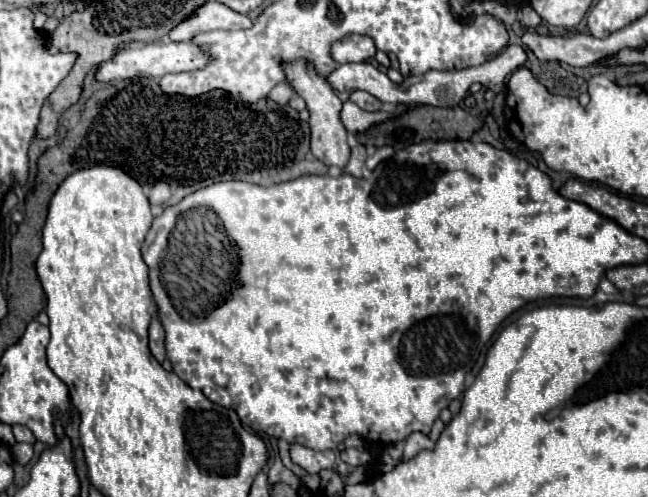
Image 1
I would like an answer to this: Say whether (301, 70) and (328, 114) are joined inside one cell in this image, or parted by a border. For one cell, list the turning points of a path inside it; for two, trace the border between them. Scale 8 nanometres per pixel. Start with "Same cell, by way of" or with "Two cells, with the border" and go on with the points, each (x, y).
Same cell, by way of (324, 106)

